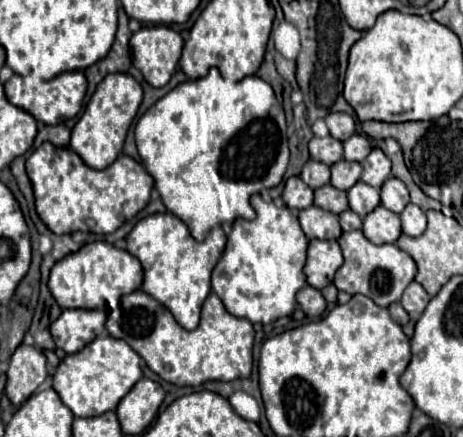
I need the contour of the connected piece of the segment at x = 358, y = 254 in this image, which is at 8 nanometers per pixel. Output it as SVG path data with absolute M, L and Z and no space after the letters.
M361 230L343 232L339 238L339 244L341 244L345 262L337 270L333 284L337 286L337 290L343 290L347 294L363 294L363 296L371 298L377 306L389 306L389 304L401 300L403 290L409 286L409 282L417 274L417 266L415 266L413 258L407 252L399 250L397 244L375 246L363 236Z

